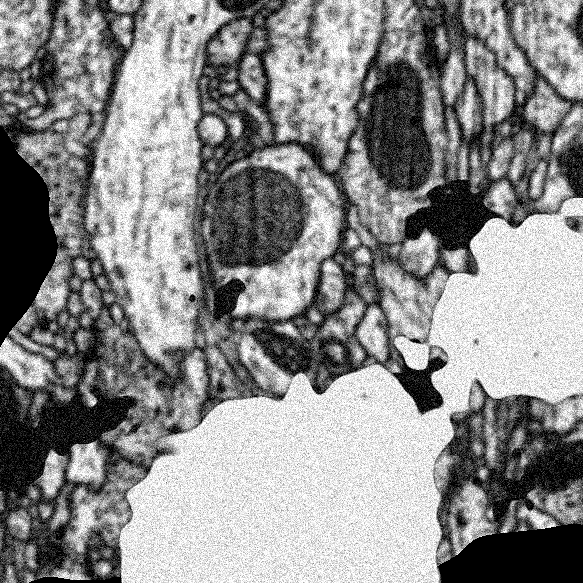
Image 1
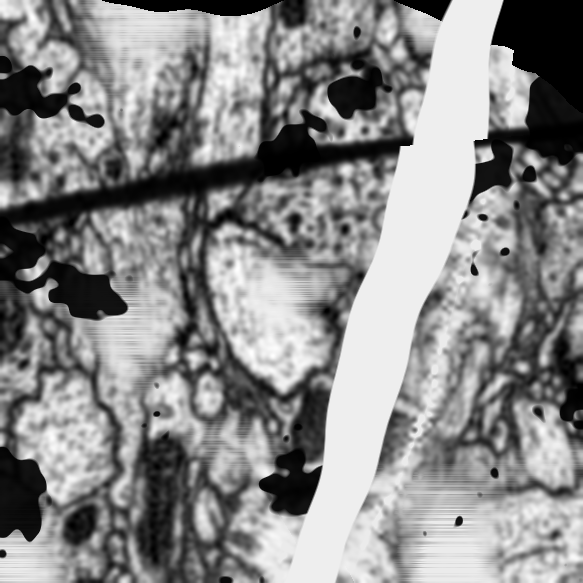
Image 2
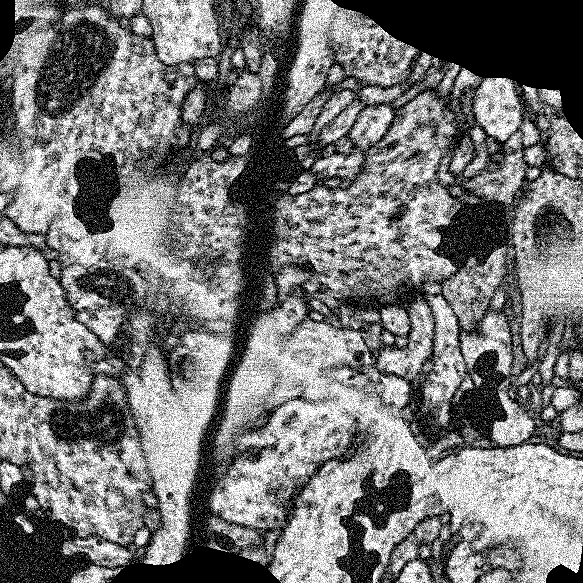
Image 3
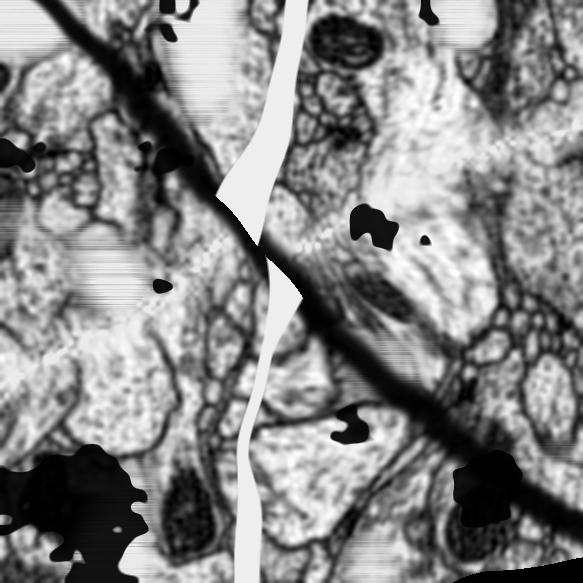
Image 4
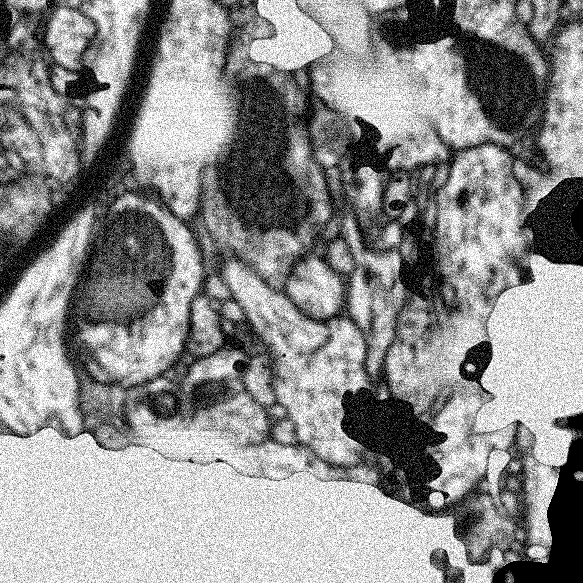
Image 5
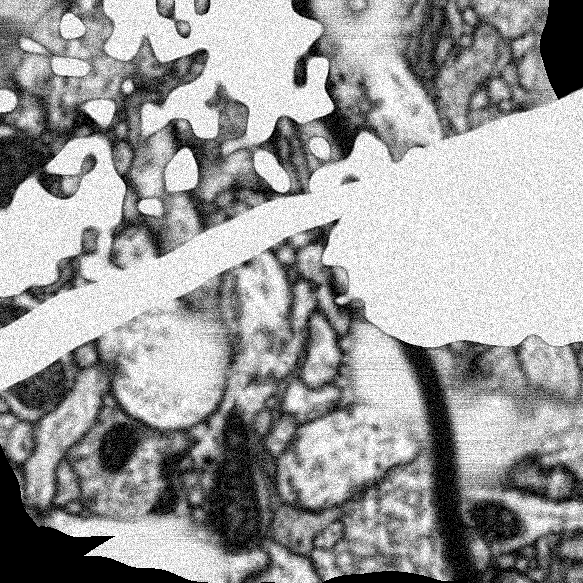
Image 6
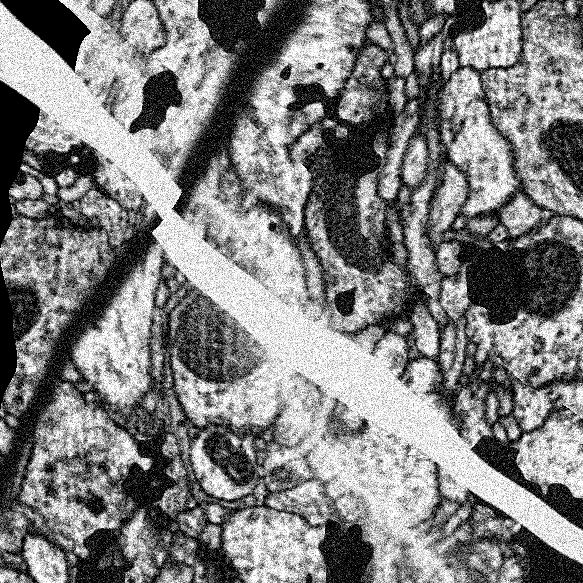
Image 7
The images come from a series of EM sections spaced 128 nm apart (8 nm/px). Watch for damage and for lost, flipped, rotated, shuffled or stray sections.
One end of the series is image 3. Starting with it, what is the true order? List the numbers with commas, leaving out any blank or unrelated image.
3, 2, 6, 4, 7, 1, 5

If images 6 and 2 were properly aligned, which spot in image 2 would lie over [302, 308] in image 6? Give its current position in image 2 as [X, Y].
[203, 398]

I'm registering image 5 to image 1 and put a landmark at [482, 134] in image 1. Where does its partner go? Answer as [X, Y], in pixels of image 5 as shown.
[372, 182]

